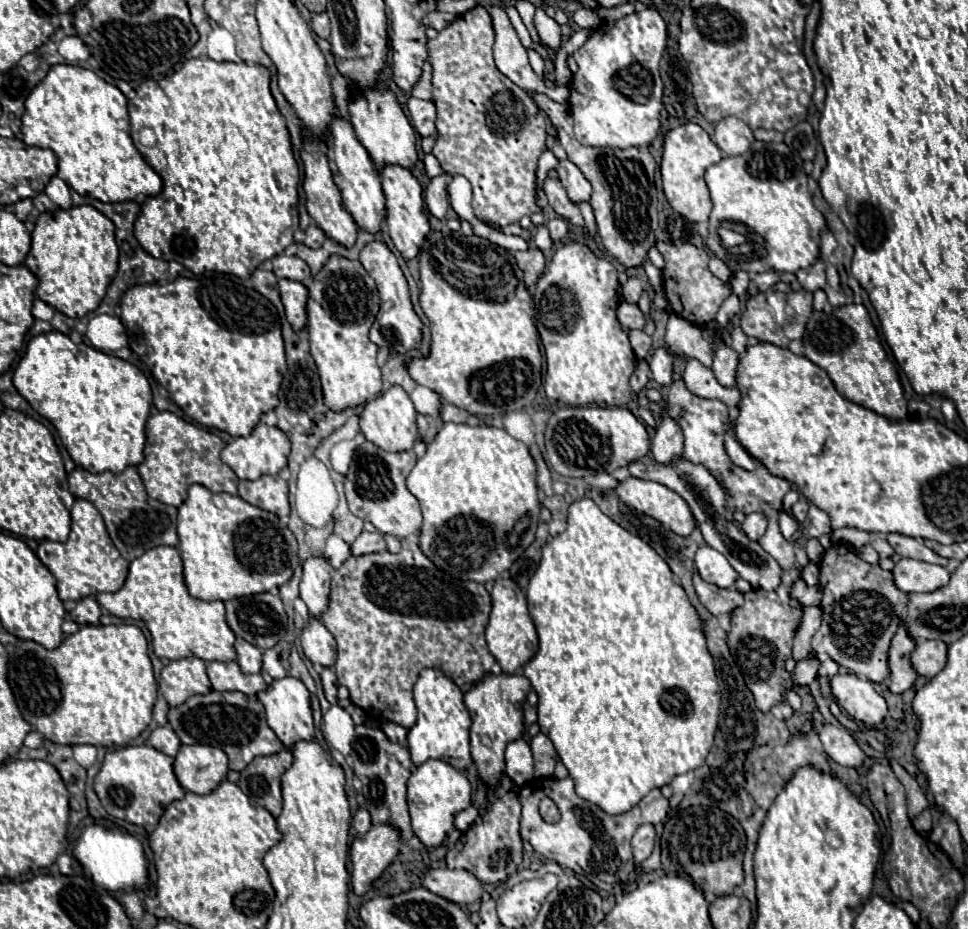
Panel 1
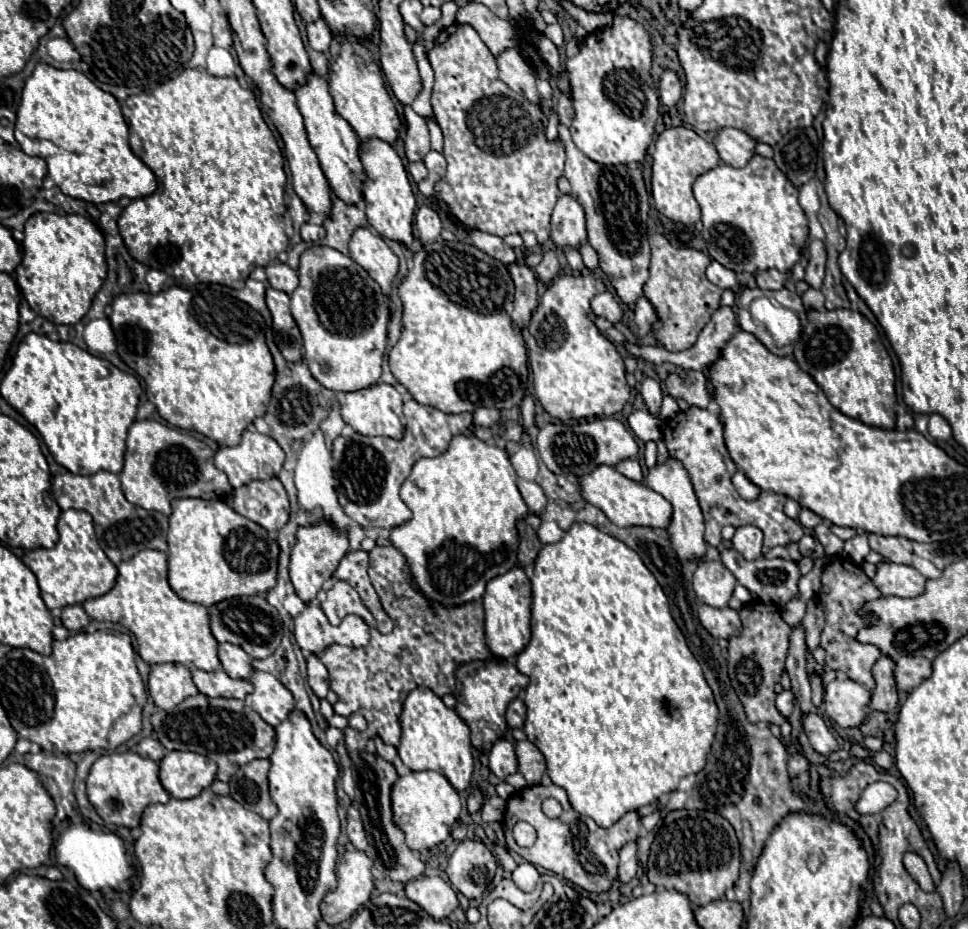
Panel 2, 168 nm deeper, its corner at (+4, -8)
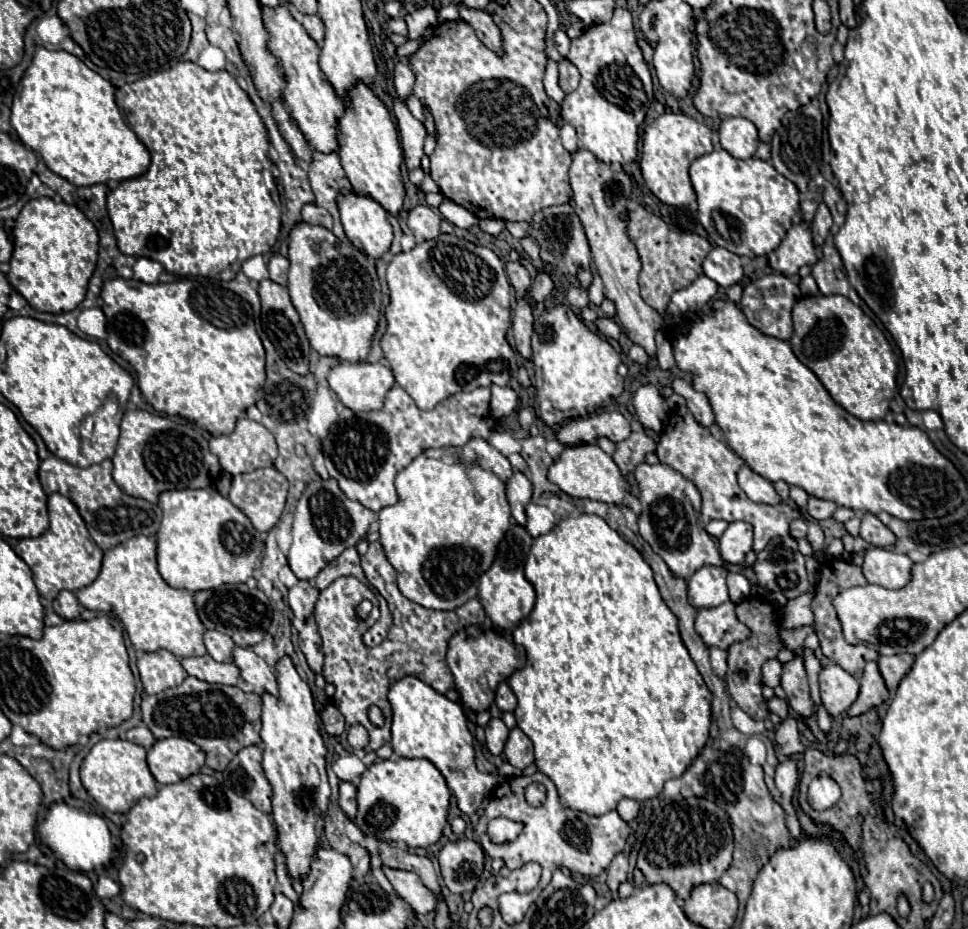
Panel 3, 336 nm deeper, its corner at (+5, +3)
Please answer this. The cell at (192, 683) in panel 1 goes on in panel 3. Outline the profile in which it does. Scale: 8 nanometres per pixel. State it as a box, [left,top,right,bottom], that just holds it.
[136,649,188,695]

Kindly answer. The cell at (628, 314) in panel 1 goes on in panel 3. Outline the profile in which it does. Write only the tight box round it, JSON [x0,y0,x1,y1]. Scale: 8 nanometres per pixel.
[566,287,588,309]

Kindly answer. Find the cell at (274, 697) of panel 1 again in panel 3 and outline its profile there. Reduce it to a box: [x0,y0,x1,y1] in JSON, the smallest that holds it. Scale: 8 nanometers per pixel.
[232,647,276,693]

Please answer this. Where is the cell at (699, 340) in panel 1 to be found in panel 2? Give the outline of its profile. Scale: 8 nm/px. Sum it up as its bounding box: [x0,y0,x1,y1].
[665,370,711,408]

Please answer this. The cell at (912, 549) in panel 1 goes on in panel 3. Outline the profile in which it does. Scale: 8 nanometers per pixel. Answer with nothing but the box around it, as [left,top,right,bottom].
[860,513,896,547]

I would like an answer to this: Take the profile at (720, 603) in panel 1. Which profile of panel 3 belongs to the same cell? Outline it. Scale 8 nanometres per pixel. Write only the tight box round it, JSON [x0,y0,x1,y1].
[694,601,750,651]

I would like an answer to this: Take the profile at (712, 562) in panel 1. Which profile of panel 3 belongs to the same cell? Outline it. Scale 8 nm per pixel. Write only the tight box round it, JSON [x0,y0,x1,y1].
[688,567,728,609]

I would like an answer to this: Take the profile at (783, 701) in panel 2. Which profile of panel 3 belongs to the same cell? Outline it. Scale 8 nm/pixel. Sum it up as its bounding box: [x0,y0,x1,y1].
[768,697,788,719]

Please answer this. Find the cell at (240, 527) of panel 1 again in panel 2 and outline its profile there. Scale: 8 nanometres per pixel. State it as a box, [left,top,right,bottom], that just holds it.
[169,498,279,606]

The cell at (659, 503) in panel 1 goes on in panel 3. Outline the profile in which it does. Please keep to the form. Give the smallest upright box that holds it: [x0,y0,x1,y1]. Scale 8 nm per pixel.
[548,443,630,505]

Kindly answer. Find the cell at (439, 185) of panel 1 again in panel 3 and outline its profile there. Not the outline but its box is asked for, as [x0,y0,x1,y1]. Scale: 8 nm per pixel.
[406,205,442,243]

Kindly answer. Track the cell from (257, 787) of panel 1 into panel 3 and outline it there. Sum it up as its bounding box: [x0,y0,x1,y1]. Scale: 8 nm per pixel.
[224,745,272,813]

